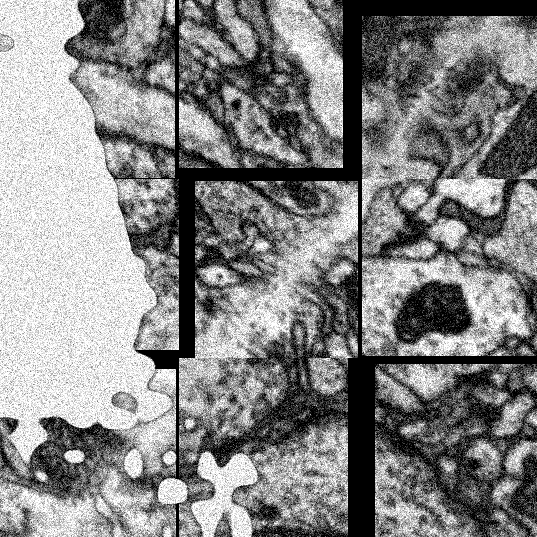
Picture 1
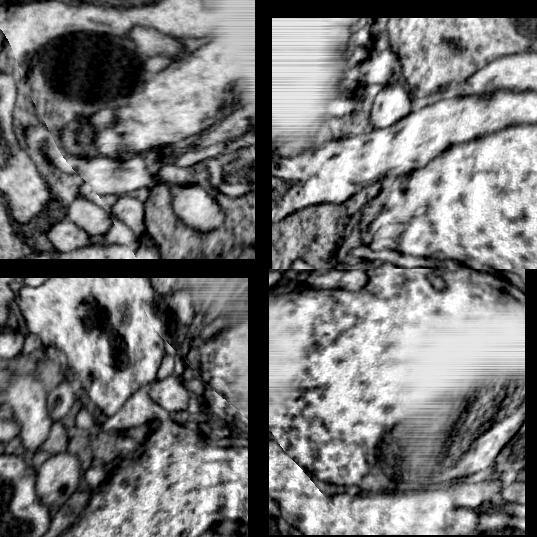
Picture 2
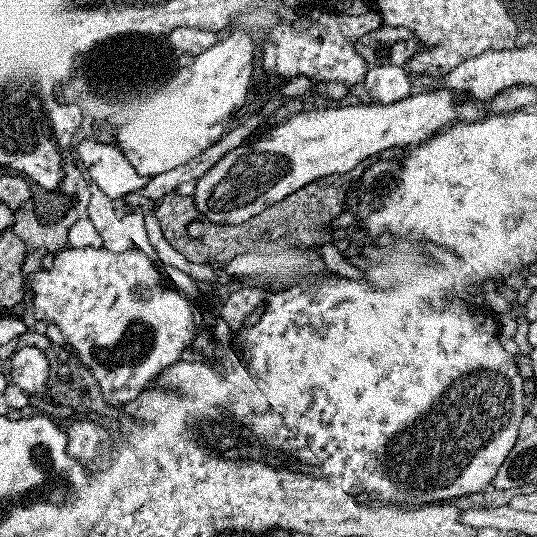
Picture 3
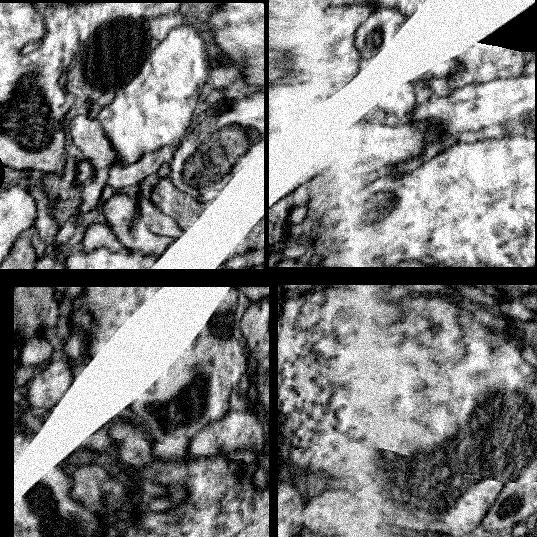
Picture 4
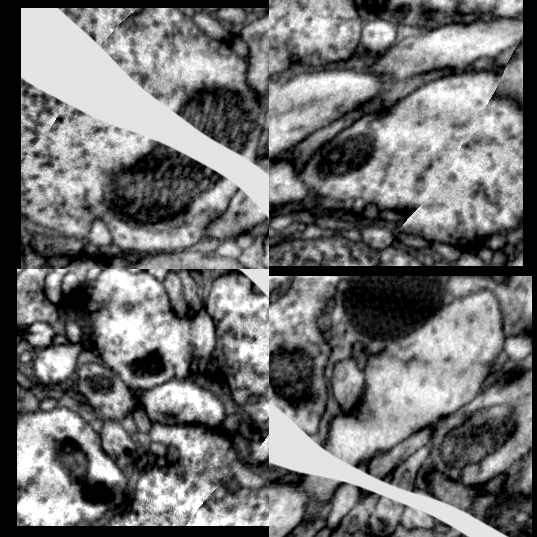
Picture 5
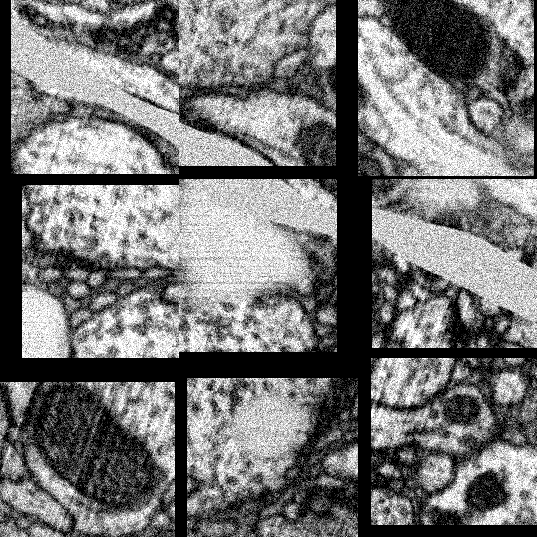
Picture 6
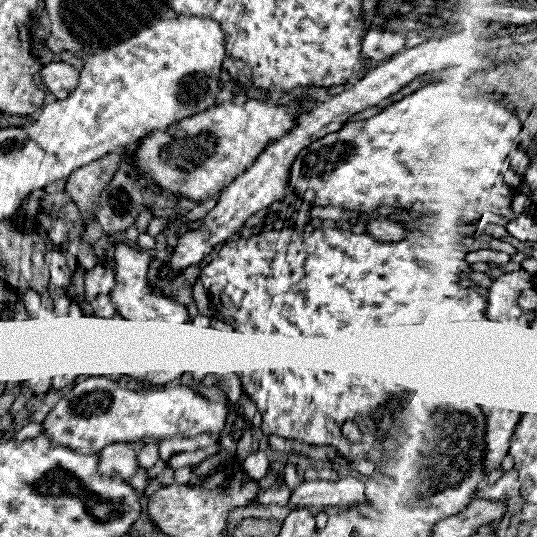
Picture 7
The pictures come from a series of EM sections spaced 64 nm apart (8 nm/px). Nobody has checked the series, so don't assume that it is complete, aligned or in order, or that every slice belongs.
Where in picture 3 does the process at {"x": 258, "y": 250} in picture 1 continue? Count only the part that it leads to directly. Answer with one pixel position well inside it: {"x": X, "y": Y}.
{"x": 332, "y": 259}

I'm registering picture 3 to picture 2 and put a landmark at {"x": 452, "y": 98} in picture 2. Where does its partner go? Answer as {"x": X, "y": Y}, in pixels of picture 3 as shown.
{"x": 453, "y": 82}

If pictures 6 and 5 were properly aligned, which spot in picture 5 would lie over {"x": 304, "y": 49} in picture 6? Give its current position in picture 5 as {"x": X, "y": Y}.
{"x": 505, "y": 337}

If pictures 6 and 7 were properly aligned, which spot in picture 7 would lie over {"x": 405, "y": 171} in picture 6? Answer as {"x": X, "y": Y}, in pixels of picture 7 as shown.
{"x": 144, "y": 143}

